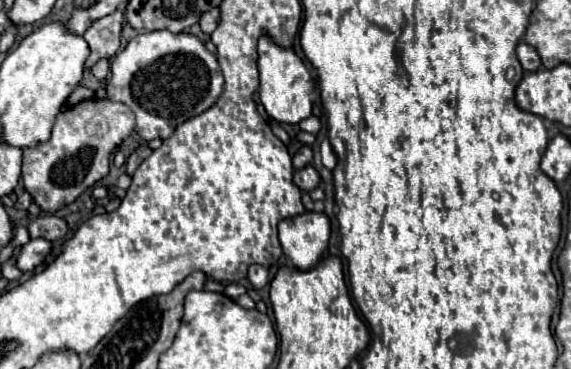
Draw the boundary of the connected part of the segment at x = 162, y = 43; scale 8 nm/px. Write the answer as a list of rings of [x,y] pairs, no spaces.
[[[170,31],[140,33],[134,39],[130,39],[124,51],[116,55],[116,59],[110,65],[110,71],[112,75],[106,85],[110,99],[126,103],[134,111],[136,133],[146,141],[156,139],[156,137],[160,139],[170,137],[180,123],[210,109],[218,101],[220,93],[224,91],[224,77],[222,77],[216,57],[192,33],[170,33]]]

